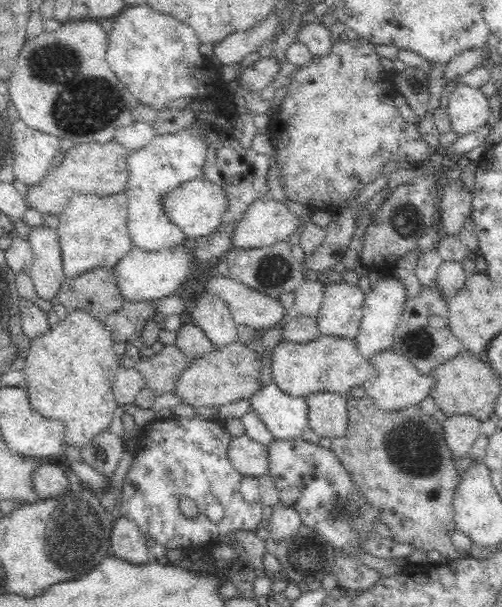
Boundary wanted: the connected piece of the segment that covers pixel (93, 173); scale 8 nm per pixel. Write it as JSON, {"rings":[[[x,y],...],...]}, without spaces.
{"rings":[[[117,143],[75,144],[64,153],[59,166],[52,166],[40,183],[30,186],[25,201],[28,207],[35,208],[40,214],[60,215],[68,206],[69,200],[76,195],[114,195],[125,192],[129,171],[126,158],[130,151]]]}

